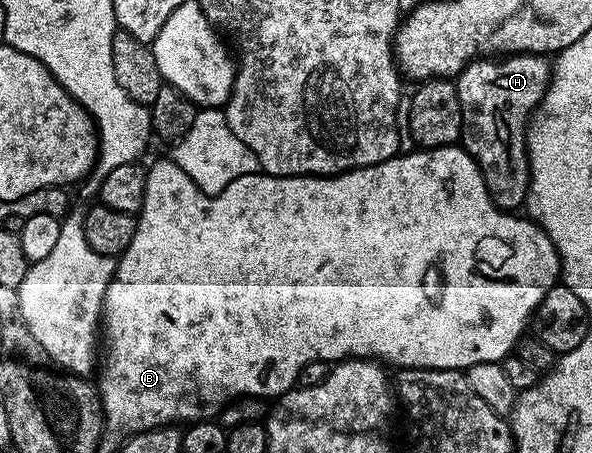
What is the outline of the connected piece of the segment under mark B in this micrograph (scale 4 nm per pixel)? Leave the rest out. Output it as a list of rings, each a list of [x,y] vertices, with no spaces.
[[[460,144],[444,145],[438,149],[417,149],[413,153],[402,152],[396,157],[387,159],[378,165],[368,165],[362,169],[349,169],[346,173],[335,173],[327,177],[272,177],[270,173],[258,171],[251,175],[243,175],[235,179],[235,183],[227,183],[223,191],[206,195],[197,189],[189,176],[185,174],[172,161],[157,161],[145,173],[145,194],[141,199],[141,212],[136,214],[137,226],[127,243],[127,247],[116,258],[113,270],[113,280],[110,281],[105,298],[101,304],[101,320],[99,322],[99,333],[103,338],[103,349],[105,345],[105,358],[101,361],[101,378],[95,381],[95,389],[99,394],[99,409],[103,414],[103,421],[117,433],[132,435],[142,433],[148,429],[163,429],[166,427],[177,427],[184,423],[196,423],[206,419],[213,419],[220,414],[221,410],[230,401],[236,401],[238,397],[259,397],[262,399],[276,399],[288,393],[290,389],[297,385],[297,376],[307,363],[316,361],[328,361],[336,363],[350,359],[364,359],[384,363],[392,367],[397,365],[398,370],[402,369],[460,369],[462,371],[475,367],[479,363],[501,363],[505,358],[514,352],[513,349],[521,341],[525,329],[530,328],[531,322],[536,314],[537,308],[543,303],[547,291],[551,291],[553,286],[558,284],[561,275],[561,257],[557,253],[557,248],[551,243],[551,239],[543,232],[540,225],[528,216],[519,216],[516,212],[498,209],[489,197],[485,189],[484,177],[476,160]]]

